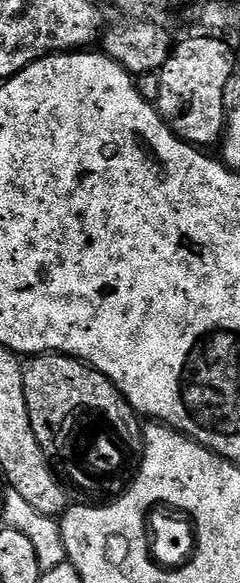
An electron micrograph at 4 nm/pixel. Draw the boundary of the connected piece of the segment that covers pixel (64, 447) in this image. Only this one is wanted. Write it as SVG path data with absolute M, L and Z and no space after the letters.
M59 353L29 358L23 368L26 409L30 413L34 437L43 451L68 451L68 443L76 439L76 435L68 435L68 431L88 427L88 423L112 427L116 435L124 435L124 447L128 447L128 451L142 451L141 420L119 389L100 371L71 355Z

